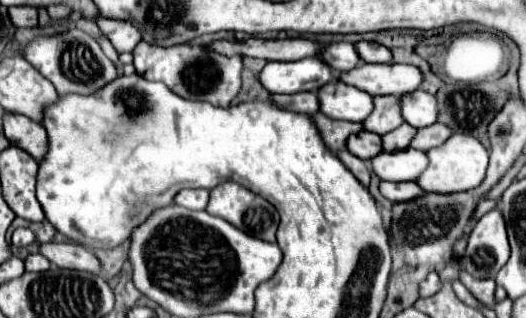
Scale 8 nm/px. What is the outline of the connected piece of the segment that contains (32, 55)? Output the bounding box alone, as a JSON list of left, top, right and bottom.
[24,29,118,95]

